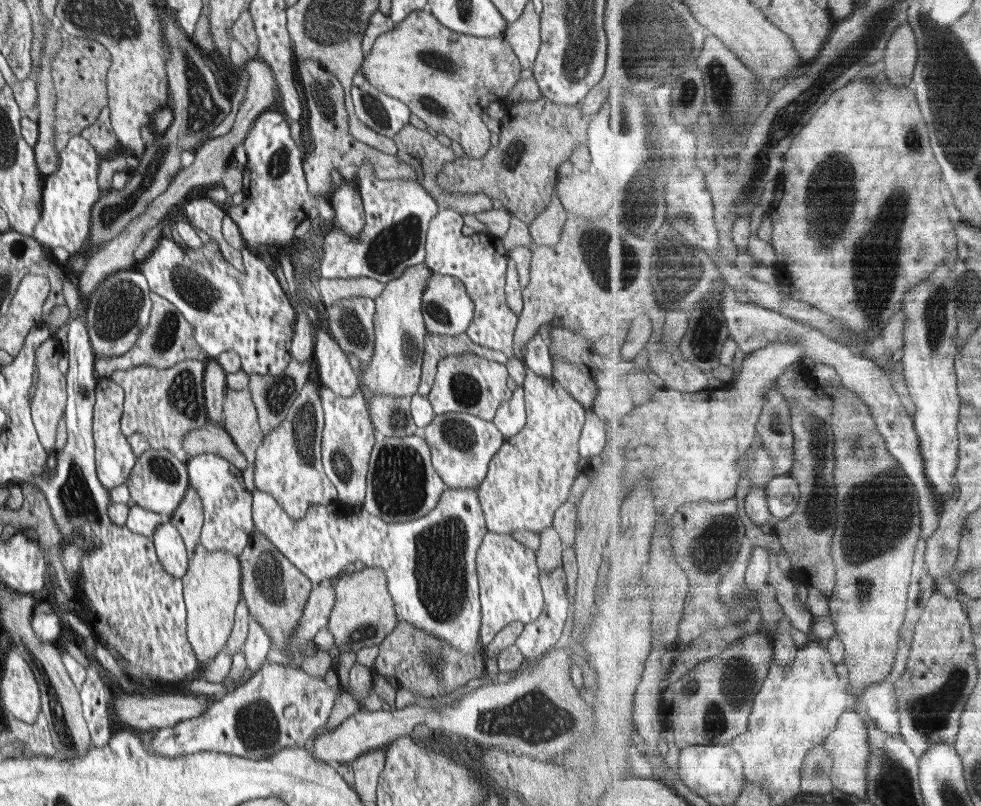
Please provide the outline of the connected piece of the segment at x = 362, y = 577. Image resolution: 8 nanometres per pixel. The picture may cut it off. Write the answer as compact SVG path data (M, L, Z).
M368 566L362 571L342 574L333 581L336 602L334 602L327 626L334 636L336 648L344 654L350 650L356 653L364 646L379 645L398 624L394 601L388 592L383 570Z

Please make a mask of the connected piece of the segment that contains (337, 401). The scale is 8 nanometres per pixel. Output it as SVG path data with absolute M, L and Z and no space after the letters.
M321 381L318 392L325 418L321 440L323 470L336 487L336 500L349 505L360 505L365 501L366 473L377 435L369 415L367 396L358 388L352 397L340 397Z

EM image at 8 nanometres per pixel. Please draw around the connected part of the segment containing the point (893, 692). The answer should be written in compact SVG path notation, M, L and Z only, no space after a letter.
M890 680L875 682L868 685L863 692L866 710L888 732L900 734L901 716L899 711L899 696L897 686Z

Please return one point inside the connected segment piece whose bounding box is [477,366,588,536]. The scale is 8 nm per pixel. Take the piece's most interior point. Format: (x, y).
(535, 472)

